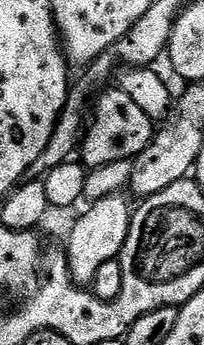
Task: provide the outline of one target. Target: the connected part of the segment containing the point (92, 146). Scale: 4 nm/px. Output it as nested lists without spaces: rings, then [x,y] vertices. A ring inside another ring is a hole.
[[[112,89],[112,91],[105,91],[97,99],[97,104],[92,104],[91,118],[87,123],[87,130],[83,135],[83,142],[79,147],[79,159],[86,168],[92,167],[109,167],[112,163],[125,163],[136,159],[139,153],[143,153],[143,149],[147,149],[147,145],[153,140],[155,134],[154,120],[150,119],[147,113],[143,113],[130,97],[121,90]]]

